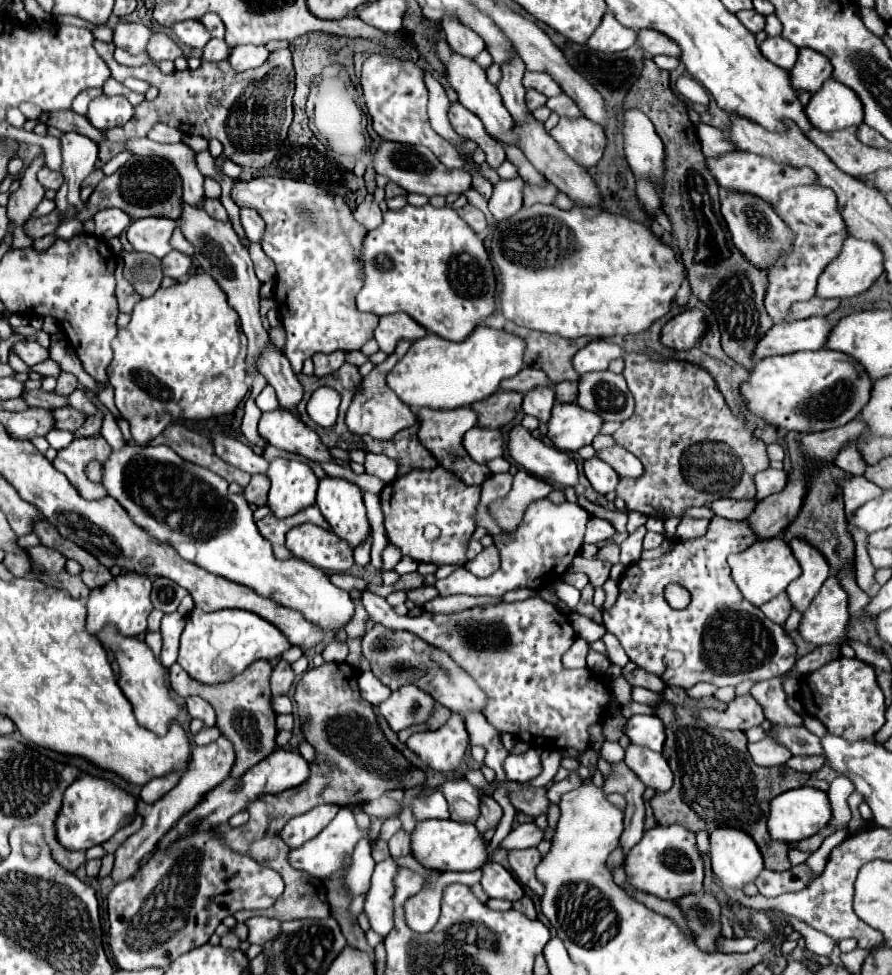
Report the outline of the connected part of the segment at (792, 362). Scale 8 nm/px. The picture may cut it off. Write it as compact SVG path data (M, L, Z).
M797 351L783 357L765 357L755 363L741 387L747 407L769 425L783 431L813 433L853 421L871 399L873 379L861 363L841 351Z

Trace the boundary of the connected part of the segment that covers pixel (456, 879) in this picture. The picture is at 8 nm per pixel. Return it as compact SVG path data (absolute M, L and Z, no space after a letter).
M445 871L433 873L425 879L423 889L405 901L405 921L409 927L417 933L429 933L437 919L441 909L441 895L445 893L445 887L451 883L465 883L475 885L481 879L481 871L455 872Z

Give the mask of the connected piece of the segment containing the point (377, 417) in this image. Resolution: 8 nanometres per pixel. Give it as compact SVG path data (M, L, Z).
M399 341L399 343L397 343L397 349L395 349L381 365L377 365L377 367L365 377L365 381L363 381L363 391L355 395L353 405L349 407L347 417L345 417L345 423L347 423L349 431L353 431L353 433L357 433L357 435L371 435L371 437L375 437L375 439L391 439L397 431L401 431L401 429L405 429L405 427L417 425L419 419L417 419L417 415L413 413L413 409L411 409L407 403L403 403L403 401L389 389L389 385L387 385L387 381L385 381L387 373L397 365L399 359L403 359L403 355L407 353L409 347L411 347L409 341Z

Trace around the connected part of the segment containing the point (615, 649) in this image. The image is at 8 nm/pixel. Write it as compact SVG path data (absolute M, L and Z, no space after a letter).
M609 633L603 635L603 643L607 645L607 653L609 653L609 661L611 661L611 663L617 663L617 665L621 665L621 667L625 667L625 665L629 663L623 647L619 645L619 641L617 641L613 635L609 635Z

